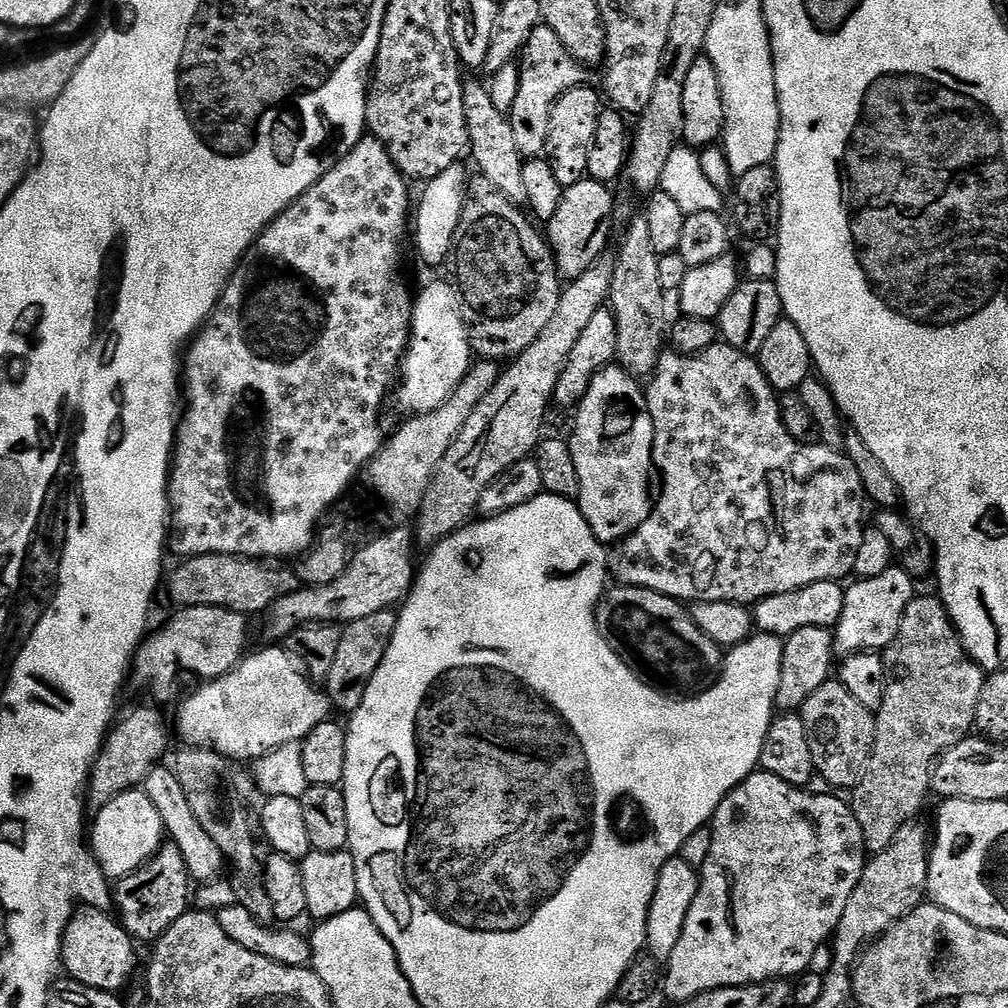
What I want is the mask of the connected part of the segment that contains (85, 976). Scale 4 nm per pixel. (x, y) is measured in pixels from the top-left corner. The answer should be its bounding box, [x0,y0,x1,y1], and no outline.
[60,906,136,993]

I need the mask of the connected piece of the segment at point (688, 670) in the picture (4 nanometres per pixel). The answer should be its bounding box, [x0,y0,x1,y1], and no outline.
[596,586,725,698]

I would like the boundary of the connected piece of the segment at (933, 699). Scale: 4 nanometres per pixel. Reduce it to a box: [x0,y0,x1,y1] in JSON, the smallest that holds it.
[850,595,986,854]

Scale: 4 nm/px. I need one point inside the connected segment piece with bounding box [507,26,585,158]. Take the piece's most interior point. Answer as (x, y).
(547, 70)

